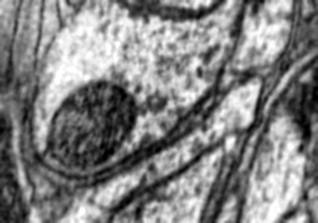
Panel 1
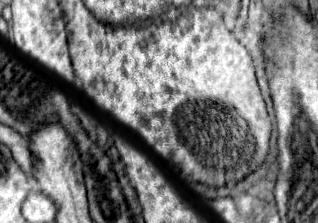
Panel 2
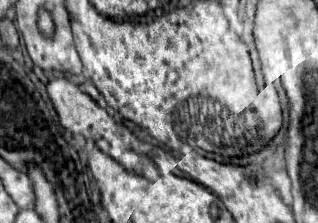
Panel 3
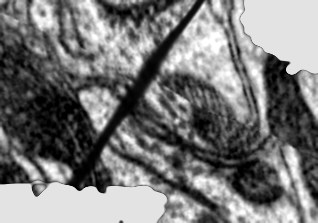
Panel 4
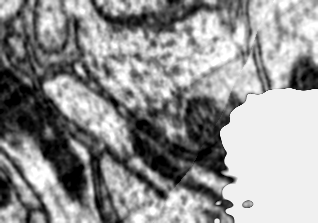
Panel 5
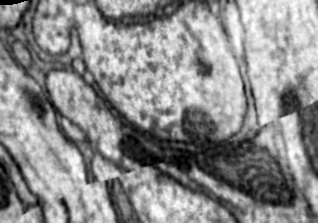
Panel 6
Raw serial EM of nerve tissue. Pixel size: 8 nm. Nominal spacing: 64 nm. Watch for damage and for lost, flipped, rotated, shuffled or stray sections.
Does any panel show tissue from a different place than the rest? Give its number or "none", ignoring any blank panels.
none

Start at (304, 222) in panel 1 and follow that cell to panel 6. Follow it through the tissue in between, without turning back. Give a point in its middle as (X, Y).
(56, 216)

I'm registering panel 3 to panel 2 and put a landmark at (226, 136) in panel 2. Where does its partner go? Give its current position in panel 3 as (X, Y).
(235, 127)

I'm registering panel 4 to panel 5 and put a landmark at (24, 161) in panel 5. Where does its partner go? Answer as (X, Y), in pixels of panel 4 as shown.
(53, 170)

